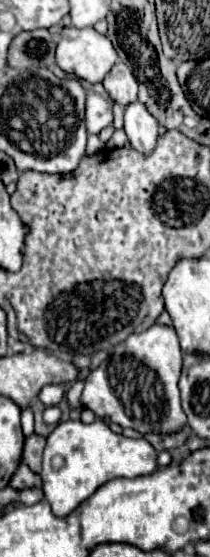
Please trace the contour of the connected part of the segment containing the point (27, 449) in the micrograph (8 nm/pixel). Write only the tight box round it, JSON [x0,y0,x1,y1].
[22,435,44,473]

